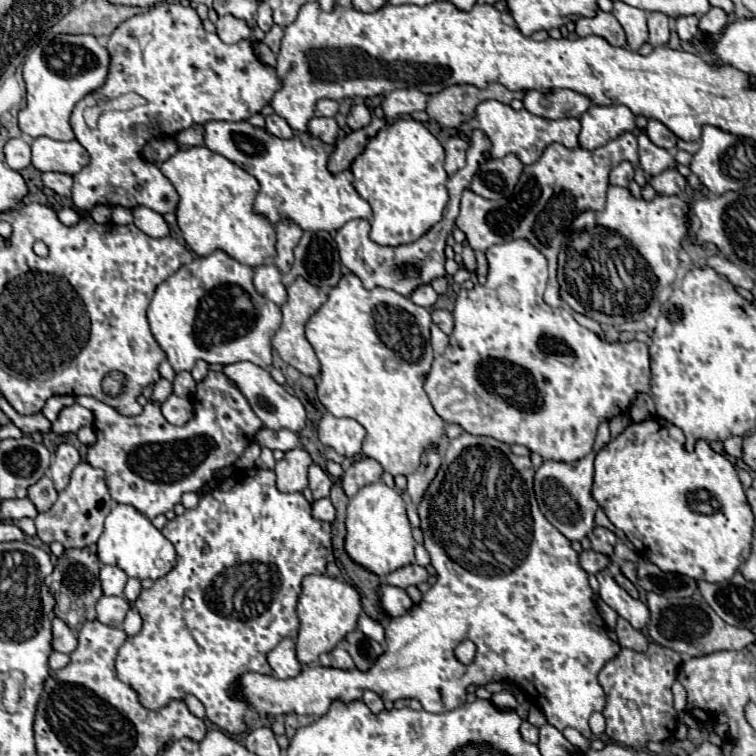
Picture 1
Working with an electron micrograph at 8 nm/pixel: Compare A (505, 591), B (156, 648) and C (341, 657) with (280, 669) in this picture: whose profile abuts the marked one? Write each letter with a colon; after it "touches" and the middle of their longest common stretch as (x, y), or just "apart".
A: touches (286, 678)
B: touches (273, 648)
C: apart

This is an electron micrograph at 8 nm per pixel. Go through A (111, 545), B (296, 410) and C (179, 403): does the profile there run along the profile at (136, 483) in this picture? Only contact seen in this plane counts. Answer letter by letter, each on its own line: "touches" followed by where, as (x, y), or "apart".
A: touches (135, 508)
B: touches (244, 397)
C: touches (182, 425)

